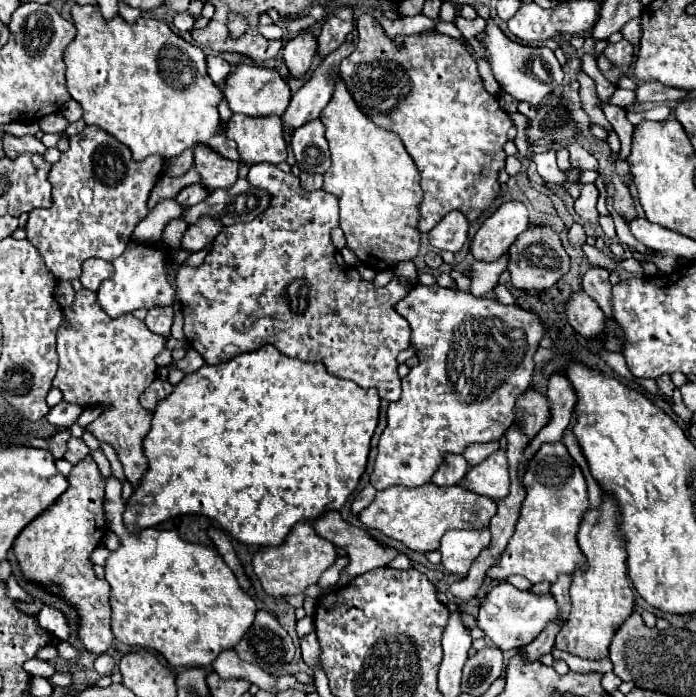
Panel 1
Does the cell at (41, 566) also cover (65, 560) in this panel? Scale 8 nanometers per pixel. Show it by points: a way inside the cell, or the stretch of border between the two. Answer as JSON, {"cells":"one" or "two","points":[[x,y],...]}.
{"cells":"one","points":[[52,568]]}

